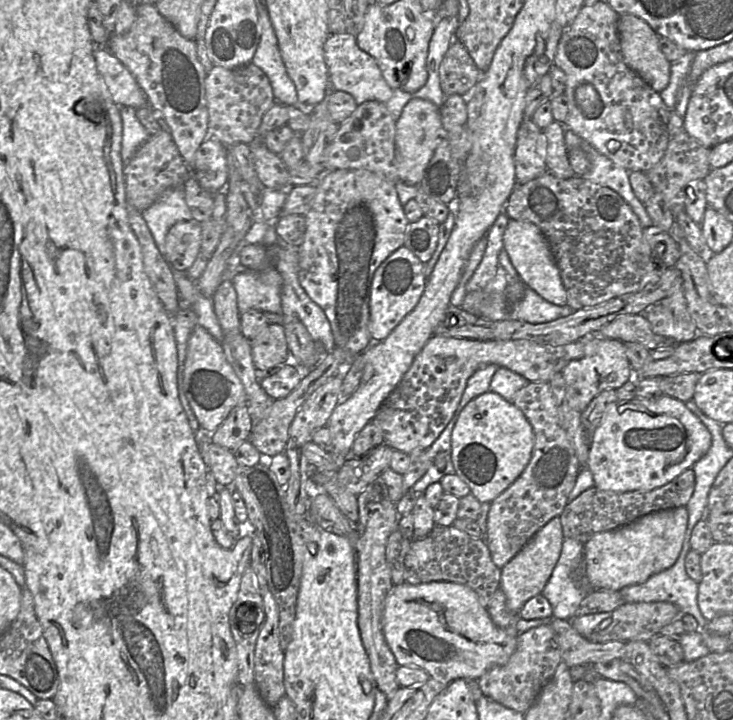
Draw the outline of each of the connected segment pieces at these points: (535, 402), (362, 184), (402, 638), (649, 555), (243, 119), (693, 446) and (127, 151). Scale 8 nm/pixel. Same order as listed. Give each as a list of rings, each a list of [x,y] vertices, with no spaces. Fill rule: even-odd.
[[[529,382],[515,393],[513,404],[529,421],[534,433],[534,445],[525,469],[490,504],[485,543],[492,562],[499,569],[548,521],[560,516],[580,470],[572,444],[561,427],[556,401],[548,382]]]
[[[364,169],[324,171],[316,183],[312,207],[304,216],[305,236],[297,250],[299,282],[329,320],[335,347],[353,355],[361,354],[373,343],[369,332],[369,305],[374,273],[389,255],[405,243],[409,221],[395,184]]]
[[[449,581],[393,585],[384,601],[382,626],[385,640],[398,666],[422,668],[431,678],[444,684],[456,679],[478,681],[492,667],[505,665],[516,649],[519,635],[514,628],[496,626],[472,589]]]
[[[681,506],[652,512],[625,526],[594,534],[583,544],[583,562],[589,583],[596,590],[620,591],[626,586],[644,583],[650,576],[671,567],[680,554],[687,523],[686,506]]]
[[[252,63],[236,69],[214,65],[205,79],[205,98],[208,110],[209,136],[231,146],[259,141],[258,128],[264,114],[276,102],[267,75]]]
[[[661,395],[658,399],[635,397],[628,401],[616,401],[609,405],[600,424],[590,438],[588,458],[585,466],[593,475],[594,487],[600,490],[612,492],[650,491],[672,481],[684,470],[692,468],[692,466],[708,452],[711,442],[712,437],[709,430],[700,419],[685,406],[685,402],[668,395]]]
[[[120,107],[122,120],[121,158],[127,164],[139,147],[149,138],[150,134],[140,123],[133,107]]]

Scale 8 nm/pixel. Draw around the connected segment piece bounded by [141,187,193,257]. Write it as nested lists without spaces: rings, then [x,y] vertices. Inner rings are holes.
[[[181,187],[167,190],[149,208],[141,212],[141,215],[163,257],[165,237],[170,227],[179,221],[193,220]]]

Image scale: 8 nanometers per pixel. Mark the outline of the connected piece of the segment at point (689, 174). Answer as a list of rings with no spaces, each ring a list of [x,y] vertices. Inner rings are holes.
[[[685,131],[670,139],[660,162],[646,173],[655,191],[662,194],[668,208],[674,214],[685,211],[686,187],[693,180],[704,180],[710,172],[710,149],[704,147]]]

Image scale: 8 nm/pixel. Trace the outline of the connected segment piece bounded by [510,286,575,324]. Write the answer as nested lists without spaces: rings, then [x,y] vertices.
[[[527,286],[522,300],[513,305],[510,309],[510,318],[531,324],[550,322],[566,317],[575,311],[567,305],[560,306],[546,301],[537,292]]]

